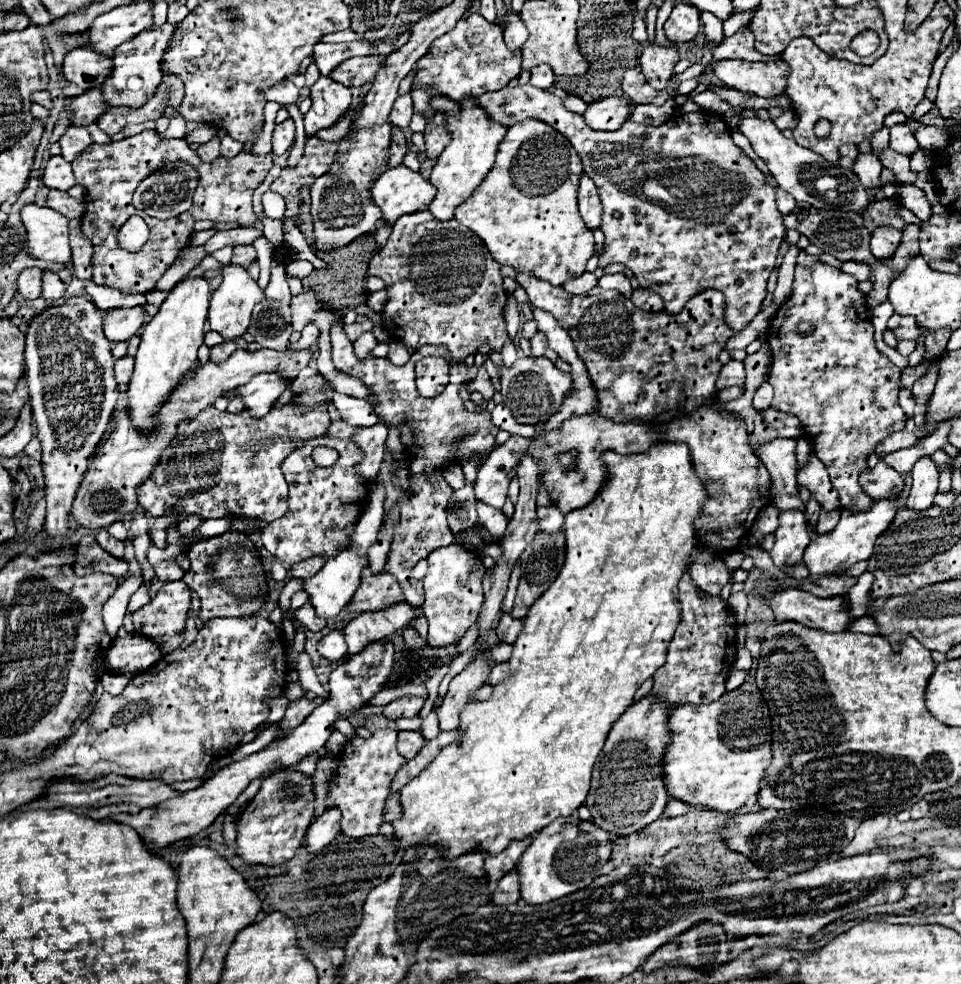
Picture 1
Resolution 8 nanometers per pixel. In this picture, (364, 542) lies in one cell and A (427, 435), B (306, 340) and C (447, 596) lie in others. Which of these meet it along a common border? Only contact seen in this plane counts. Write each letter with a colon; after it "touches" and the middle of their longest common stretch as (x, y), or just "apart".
A: touches (384, 496)
B: apart
C: apart

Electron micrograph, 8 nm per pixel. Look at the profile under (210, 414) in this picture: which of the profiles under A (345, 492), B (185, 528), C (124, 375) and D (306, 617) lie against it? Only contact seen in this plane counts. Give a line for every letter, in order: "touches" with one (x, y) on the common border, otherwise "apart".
A: touches (287, 484)
B: touches (194, 513)
C: apart
D: apart

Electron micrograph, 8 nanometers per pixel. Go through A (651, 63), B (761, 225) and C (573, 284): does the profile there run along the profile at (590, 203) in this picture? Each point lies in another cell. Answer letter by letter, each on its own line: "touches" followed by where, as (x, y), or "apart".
A: apart
B: touches (597, 194)
C: apart

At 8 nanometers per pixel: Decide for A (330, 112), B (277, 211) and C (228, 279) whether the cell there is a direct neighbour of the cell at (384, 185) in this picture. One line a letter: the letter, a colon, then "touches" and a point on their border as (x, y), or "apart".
A: apart
B: apart
C: apart

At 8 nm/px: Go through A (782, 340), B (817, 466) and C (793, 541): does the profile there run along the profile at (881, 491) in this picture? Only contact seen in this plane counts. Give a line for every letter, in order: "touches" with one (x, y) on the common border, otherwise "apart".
A: touches (863, 487)
B: apart
C: apart

